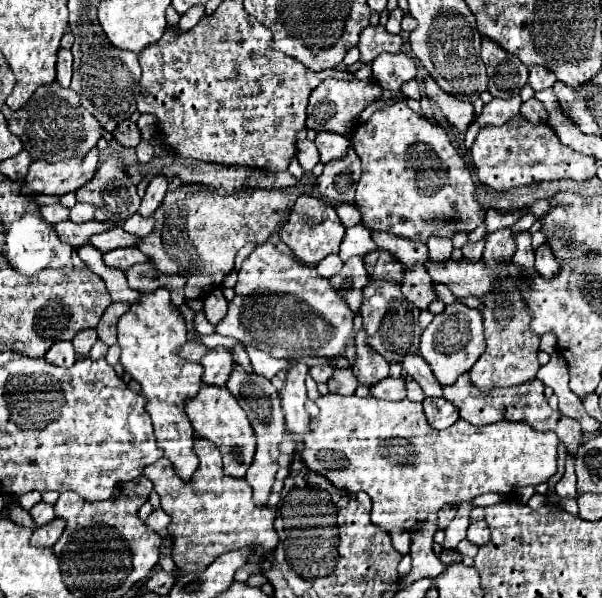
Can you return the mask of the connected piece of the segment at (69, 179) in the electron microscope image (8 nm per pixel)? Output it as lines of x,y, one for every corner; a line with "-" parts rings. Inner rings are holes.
93,149
83,161
45,163
33,161
21,187
21,195
65,195
77,191
93,179
99,163
99,151

